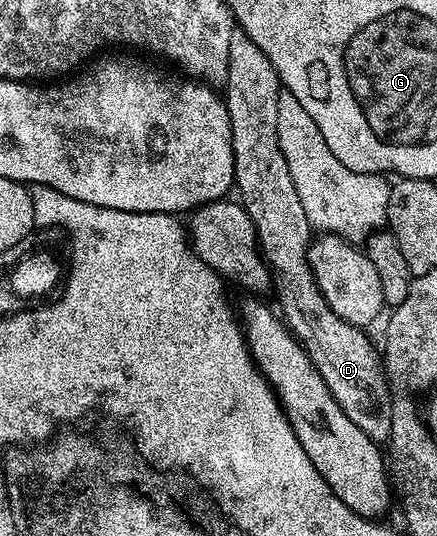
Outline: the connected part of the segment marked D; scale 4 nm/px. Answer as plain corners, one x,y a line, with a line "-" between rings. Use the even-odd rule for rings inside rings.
240,28
228,36
228,76
224,87
224,101
228,120
230,121
230,135
232,136
232,156
234,157
234,185
238,190
237,197
242,207
252,216
252,224
256,228
259,247
264,255
264,261
270,268
272,275
272,294
278,297
277,309
280,317
290,329
291,334
298,339
298,343
306,350
306,355
320,372
324,384
328,384
328,392
340,404
344,416
364,432
376,443
386,444
390,441
392,430
392,408
394,398
392,387
386,377
383,359
374,351
370,338
365,329
353,326
336,316
329,304
324,300
320,288
314,279
310,268
310,261
306,252
312,241
312,227
308,216
304,212
304,204
300,204
300,195
292,184
292,172
288,172
288,160
284,160
284,152
280,152
278,139
278,105
284,87
278,80
276,68
272,68
272,60
252,44
252,40

